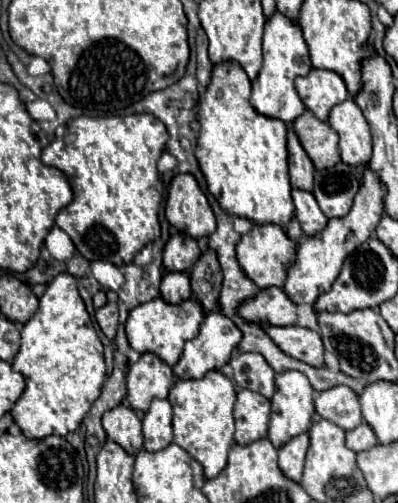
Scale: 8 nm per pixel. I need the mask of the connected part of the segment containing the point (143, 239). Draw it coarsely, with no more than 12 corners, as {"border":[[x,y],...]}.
{"border":[[150,113],[78,117],[42,151],[74,199],[56,225],[88,261],[160,237]]}

